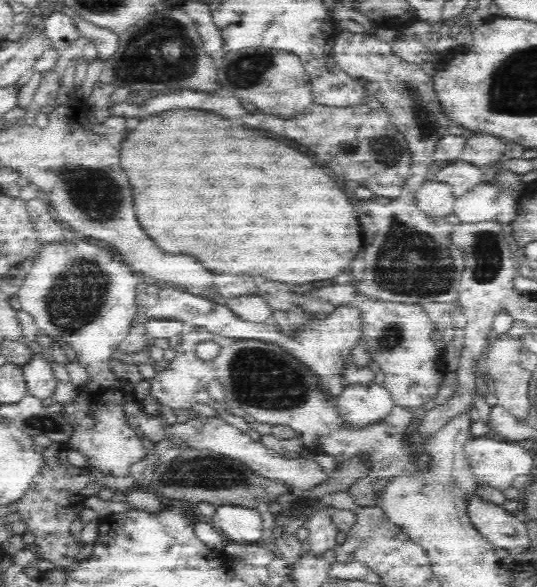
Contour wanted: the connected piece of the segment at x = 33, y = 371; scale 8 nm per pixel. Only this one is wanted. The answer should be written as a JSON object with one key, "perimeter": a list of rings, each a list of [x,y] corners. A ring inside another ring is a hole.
{"perimeter":[[[33,356],[33,362],[29,362],[23,368],[23,376],[25,376],[27,392],[31,398],[43,402],[43,400],[49,400],[55,396],[59,382],[53,376],[51,362],[45,360],[43,356]]]}

